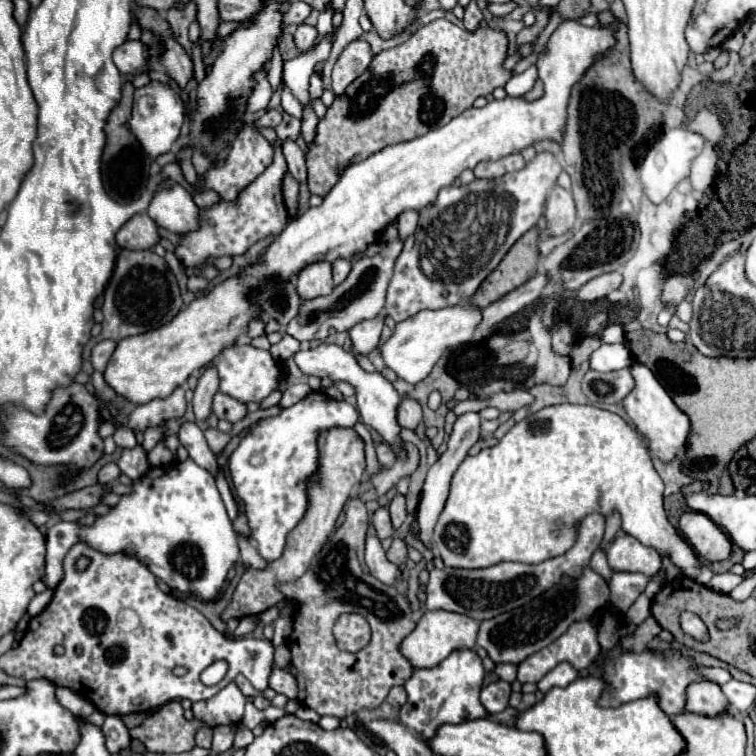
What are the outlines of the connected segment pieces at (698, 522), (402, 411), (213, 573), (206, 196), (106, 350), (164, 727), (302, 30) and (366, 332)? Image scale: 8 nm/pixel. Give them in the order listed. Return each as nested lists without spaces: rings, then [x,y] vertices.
[[[683,513],[679,529],[695,553],[707,561],[725,561],[731,557],[729,535],[725,535],[725,531],[721,531],[721,527],[717,527],[705,513]]]
[[[401,399],[401,405],[397,409],[397,421],[403,429],[415,429],[421,421],[423,421],[423,415],[421,415],[421,407],[415,399]]]
[[[191,459],[177,463],[175,467],[151,467],[139,481],[133,485],[133,493],[123,495],[121,501],[107,513],[99,515],[93,527],[79,527],[77,523],[59,521],[49,527],[47,533],[47,567],[45,567],[45,583],[49,589],[55,589],[63,577],[63,557],[71,549],[75,541],[87,541],[93,549],[101,553],[117,553],[117,551],[129,551],[135,553],[137,559],[149,567],[149,571],[165,581],[171,589],[193,595],[201,601],[215,601],[225,585],[227,571],[237,563],[239,559],[239,547],[237,547],[237,535],[235,529],[227,517],[225,505],[221,501],[221,495],[215,487],[215,477],[201,469]]]
[[[213,190],[193,195],[193,200],[200,208],[209,208],[220,200],[220,196]]]
[[[101,341],[93,347],[93,355],[91,355],[91,363],[97,371],[103,371],[107,367],[107,361],[111,359],[113,351],[115,351],[117,343],[115,341]]]
[[[169,701],[151,713],[143,725],[131,729],[131,735],[151,753],[177,753],[195,747],[195,731],[199,727],[201,721],[187,721],[183,717],[179,701]]]
[[[301,23],[295,31],[295,41],[297,41],[297,47],[301,51],[311,49],[315,43],[315,37],[317,37],[317,29],[313,25],[307,25],[307,23]]]
[[[377,315],[375,319],[369,321],[361,321],[355,327],[351,327],[349,335],[355,353],[369,355],[371,351],[375,351],[381,341],[381,329],[383,329],[383,315]]]

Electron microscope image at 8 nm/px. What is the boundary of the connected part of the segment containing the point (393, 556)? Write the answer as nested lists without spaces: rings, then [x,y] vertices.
[[[393,539],[389,551],[387,551],[387,557],[389,561],[397,563],[397,565],[403,565],[407,561],[407,545],[403,539]]]

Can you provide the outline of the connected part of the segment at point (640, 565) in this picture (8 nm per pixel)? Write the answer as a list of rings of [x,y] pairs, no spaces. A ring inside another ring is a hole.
[[[623,535],[607,549],[607,561],[613,571],[639,571],[653,577],[661,569],[661,555],[653,547],[641,545],[635,537]]]

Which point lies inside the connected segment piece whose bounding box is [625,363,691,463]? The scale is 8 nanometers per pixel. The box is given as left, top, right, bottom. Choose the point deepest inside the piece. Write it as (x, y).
(657, 418)

